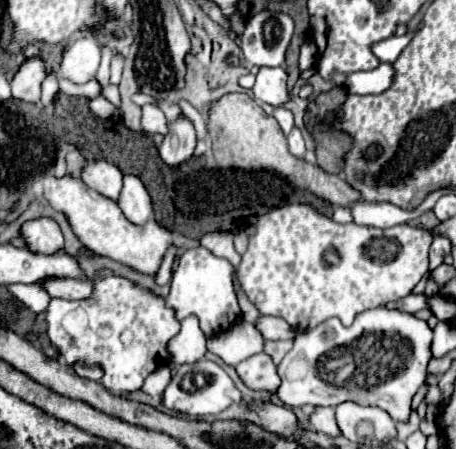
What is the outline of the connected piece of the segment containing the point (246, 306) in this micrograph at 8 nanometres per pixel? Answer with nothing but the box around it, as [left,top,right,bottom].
[234,280,260,324]

